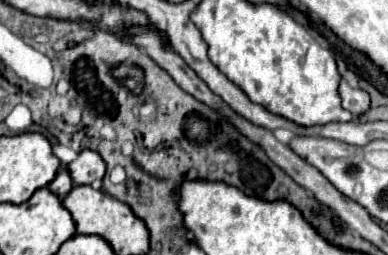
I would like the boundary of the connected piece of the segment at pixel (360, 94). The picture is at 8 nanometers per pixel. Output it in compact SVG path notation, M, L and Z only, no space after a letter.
M344 76L340 80L338 94L342 100L342 108L352 112L354 116L362 116L370 108L370 96L360 88L352 88Z

